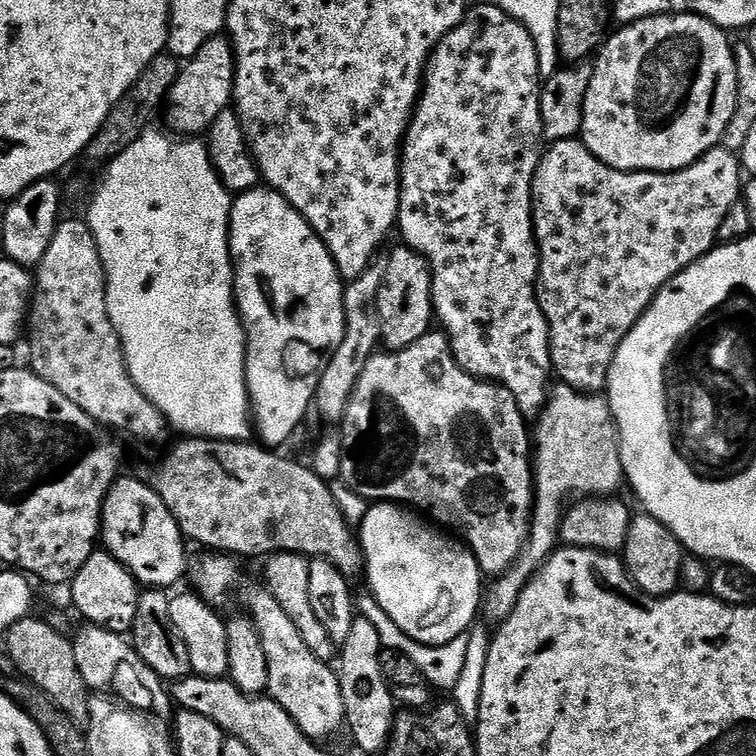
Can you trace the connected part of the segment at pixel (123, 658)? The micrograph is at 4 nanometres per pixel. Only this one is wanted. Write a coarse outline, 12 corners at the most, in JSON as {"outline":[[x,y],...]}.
{"outline":[[85,623],[71,637],[78,674],[108,694],[140,683],[147,707],[171,717],[174,701],[121,633]]}

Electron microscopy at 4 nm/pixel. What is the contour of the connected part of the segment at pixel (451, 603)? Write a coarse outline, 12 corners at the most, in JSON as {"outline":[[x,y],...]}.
{"outline":[[373,503],[358,525],[377,606],[417,645],[477,623],[467,544]]}

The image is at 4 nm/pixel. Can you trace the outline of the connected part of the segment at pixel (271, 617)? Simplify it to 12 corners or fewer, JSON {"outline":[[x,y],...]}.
{"outline":[[260,586],[267,695],[311,740],[345,727],[340,677]]}

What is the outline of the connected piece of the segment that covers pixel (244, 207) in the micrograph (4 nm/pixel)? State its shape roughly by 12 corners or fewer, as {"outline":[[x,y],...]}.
{"outline":[[267,186],[228,219],[254,428],[286,443],[346,330],[330,250]]}

